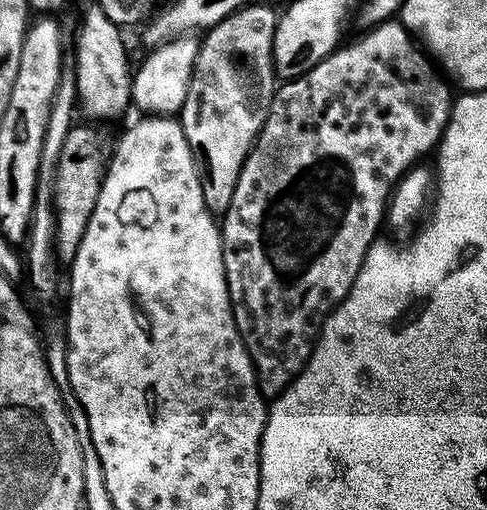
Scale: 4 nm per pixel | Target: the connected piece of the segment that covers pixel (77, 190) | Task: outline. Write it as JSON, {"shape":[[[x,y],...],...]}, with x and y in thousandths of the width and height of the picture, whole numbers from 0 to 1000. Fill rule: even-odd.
{"shape":[[[177,243],[146,247],[140,267],[131,267],[131,286],[123,290],[123,310],[115,322],[115,345],[111,347],[111,494],[117,512],[127,518],[150,514],[156,494],[164,486],[164,471],[172,471],[172,455],[181,447],[181,431],[197,408],[197,392],[205,384],[209,351],[218,345],[222,324],[222,286],[209,273],[209,263],[199,255],[199,245]]]}

